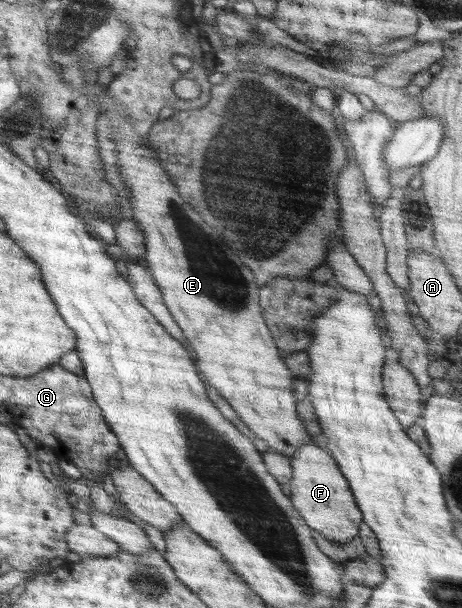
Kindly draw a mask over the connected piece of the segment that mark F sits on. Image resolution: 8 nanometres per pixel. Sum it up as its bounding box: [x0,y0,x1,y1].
[289,443,363,543]

